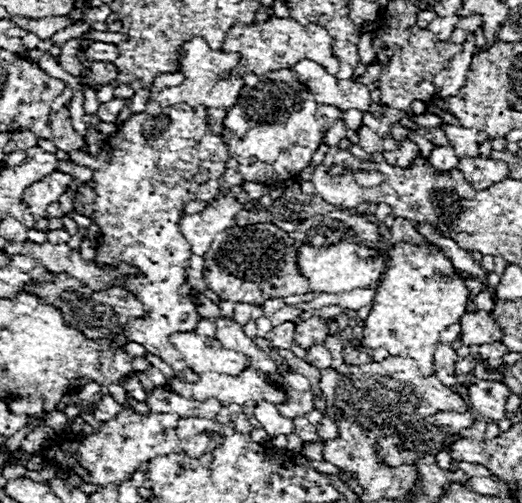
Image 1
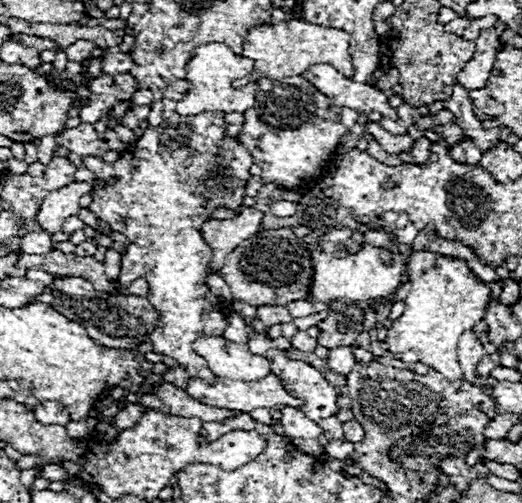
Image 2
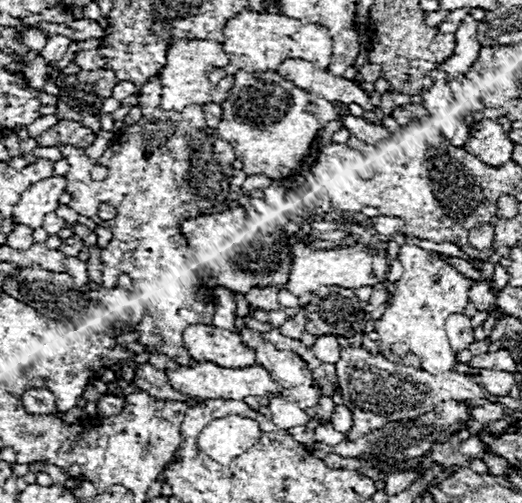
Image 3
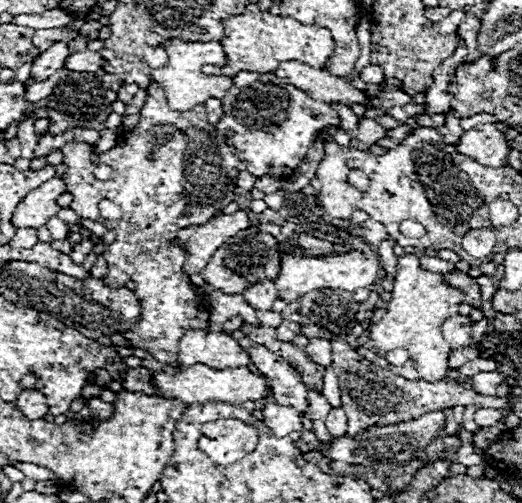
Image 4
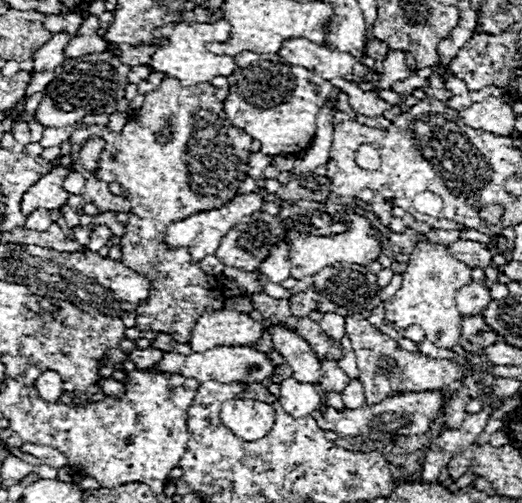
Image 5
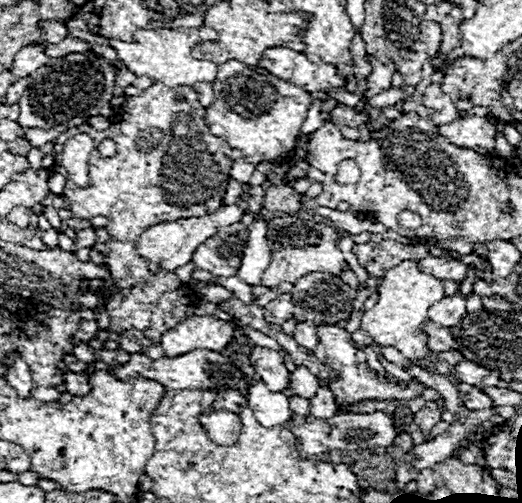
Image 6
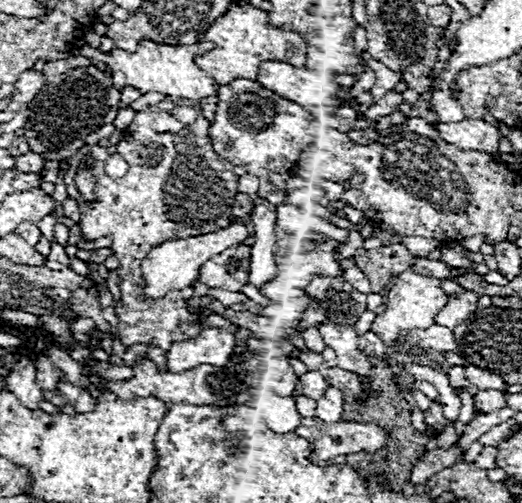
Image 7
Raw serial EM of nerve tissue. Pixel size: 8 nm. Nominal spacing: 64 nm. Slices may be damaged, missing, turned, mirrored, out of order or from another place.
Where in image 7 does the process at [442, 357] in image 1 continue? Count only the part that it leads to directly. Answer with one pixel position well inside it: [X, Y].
[463, 306]

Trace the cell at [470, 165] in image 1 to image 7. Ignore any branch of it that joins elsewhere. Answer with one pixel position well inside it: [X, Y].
[469, 134]

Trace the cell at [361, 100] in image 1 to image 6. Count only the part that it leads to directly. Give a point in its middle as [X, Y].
[284, 63]

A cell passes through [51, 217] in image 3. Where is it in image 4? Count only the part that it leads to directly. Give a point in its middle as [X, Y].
[59, 231]

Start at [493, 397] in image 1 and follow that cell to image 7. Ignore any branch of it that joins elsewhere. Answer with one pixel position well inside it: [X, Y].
[484, 381]

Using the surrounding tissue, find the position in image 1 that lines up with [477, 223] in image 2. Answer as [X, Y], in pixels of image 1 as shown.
[454, 222]

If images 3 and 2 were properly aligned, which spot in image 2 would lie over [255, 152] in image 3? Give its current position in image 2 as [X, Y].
[273, 157]

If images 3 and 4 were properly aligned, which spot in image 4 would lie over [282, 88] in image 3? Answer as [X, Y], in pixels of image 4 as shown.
[285, 89]

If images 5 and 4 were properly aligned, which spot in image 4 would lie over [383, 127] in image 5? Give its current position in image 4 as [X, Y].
[373, 151]

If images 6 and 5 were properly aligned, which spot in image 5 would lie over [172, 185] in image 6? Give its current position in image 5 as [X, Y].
[191, 179]

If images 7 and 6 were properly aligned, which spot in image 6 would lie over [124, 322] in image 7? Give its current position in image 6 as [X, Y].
[116, 304]

